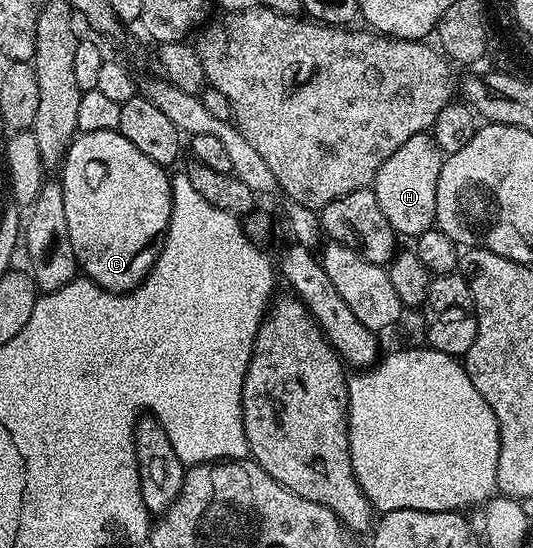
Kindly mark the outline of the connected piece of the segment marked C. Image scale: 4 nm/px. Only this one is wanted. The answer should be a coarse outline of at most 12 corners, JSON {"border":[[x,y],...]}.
{"border":[[116,129],[59,169],[80,272],[127,293],[173,206],[166,166]]}

